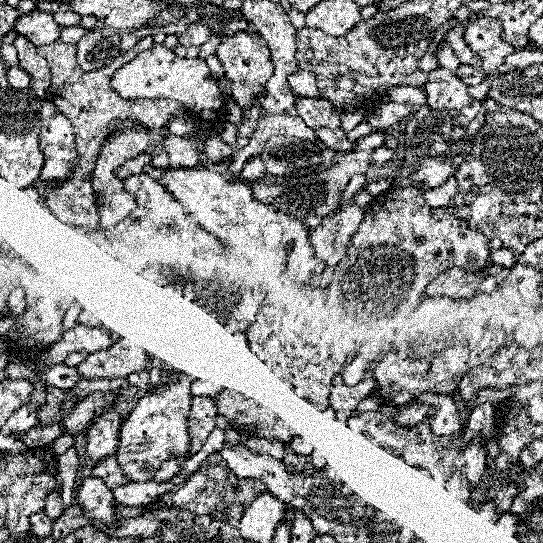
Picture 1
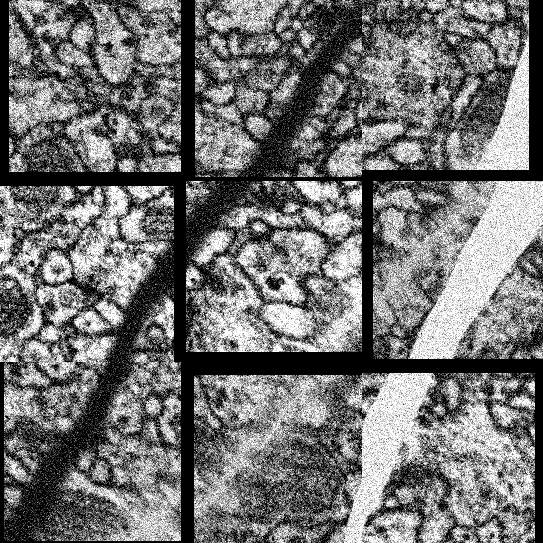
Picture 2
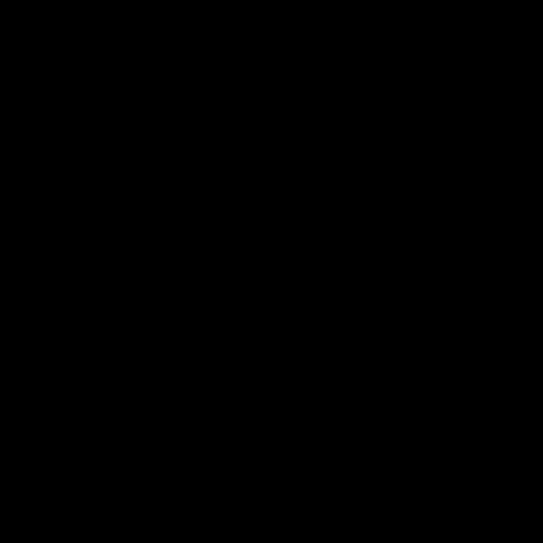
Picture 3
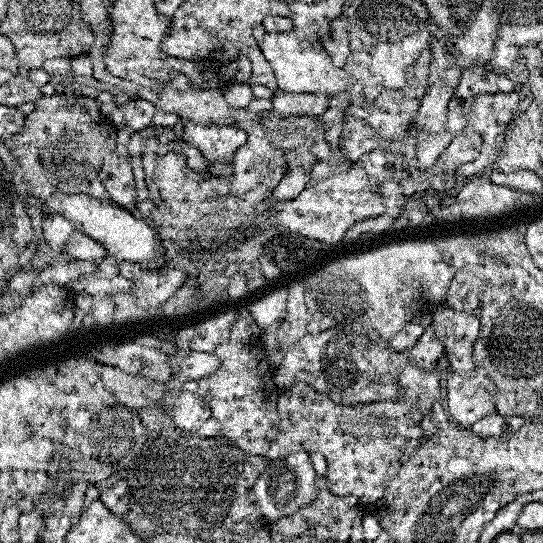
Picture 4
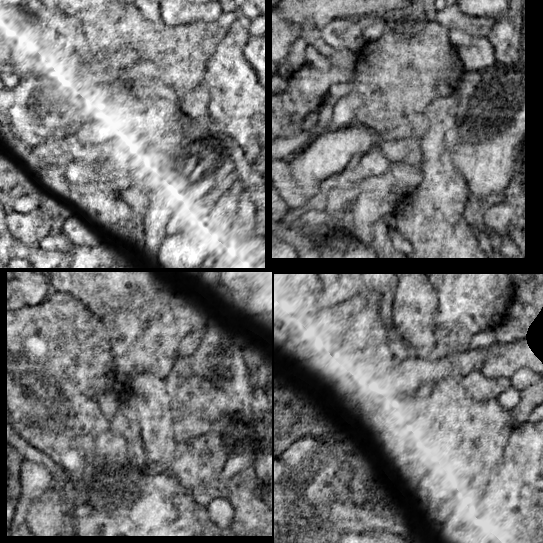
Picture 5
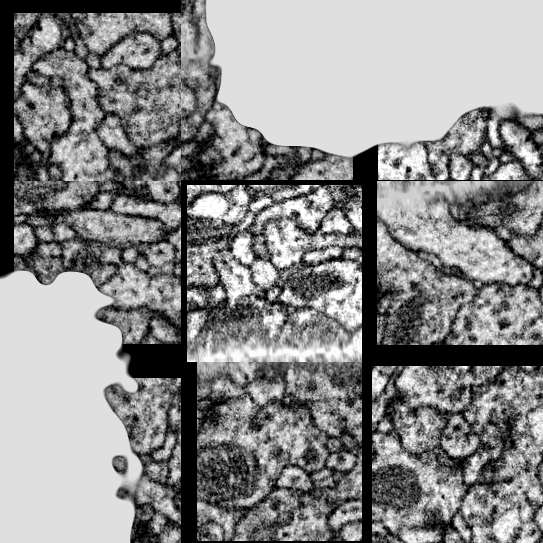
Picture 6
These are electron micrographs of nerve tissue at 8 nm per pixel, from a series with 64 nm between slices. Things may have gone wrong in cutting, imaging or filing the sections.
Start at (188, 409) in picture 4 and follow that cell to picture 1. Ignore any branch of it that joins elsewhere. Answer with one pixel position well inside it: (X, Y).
(204, 410)

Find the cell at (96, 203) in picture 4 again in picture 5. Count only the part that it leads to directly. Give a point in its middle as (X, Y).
(327, 156)

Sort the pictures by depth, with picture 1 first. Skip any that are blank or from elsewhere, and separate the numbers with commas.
1, 6, 5, 2, 4

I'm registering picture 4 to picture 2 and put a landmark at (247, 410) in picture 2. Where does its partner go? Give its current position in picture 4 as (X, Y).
(237, 435)

